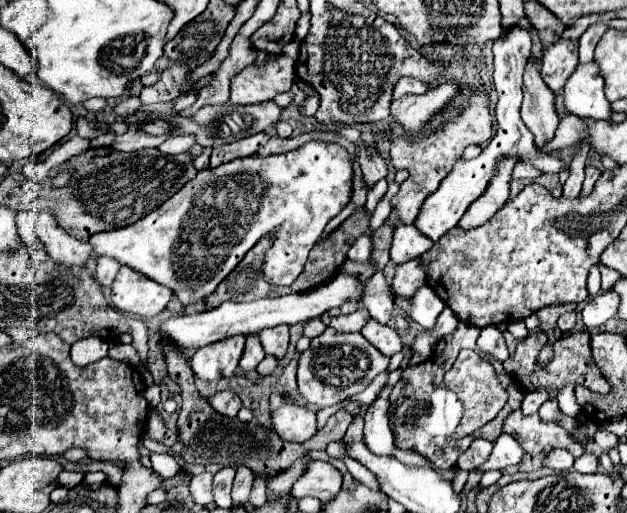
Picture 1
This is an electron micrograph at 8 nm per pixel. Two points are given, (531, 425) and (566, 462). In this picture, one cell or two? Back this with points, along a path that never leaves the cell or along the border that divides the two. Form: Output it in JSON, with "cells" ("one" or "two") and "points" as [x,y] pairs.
{"cells":"two","points":[[543,457],[547,450],[565,449],[569,450],[576,459]]}

